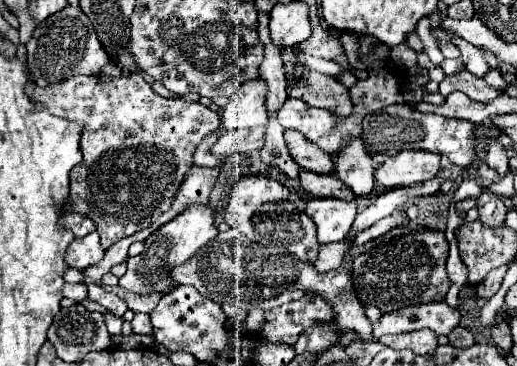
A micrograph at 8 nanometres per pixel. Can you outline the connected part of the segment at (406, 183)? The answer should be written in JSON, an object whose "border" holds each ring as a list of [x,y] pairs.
{"border":[[[403,151],[389,157],[375,171],[375,179],[383,187],[411,187],[415,183],[433,179],[441,169],[439,159],[441,157],[435,157],[435,153]]]}

